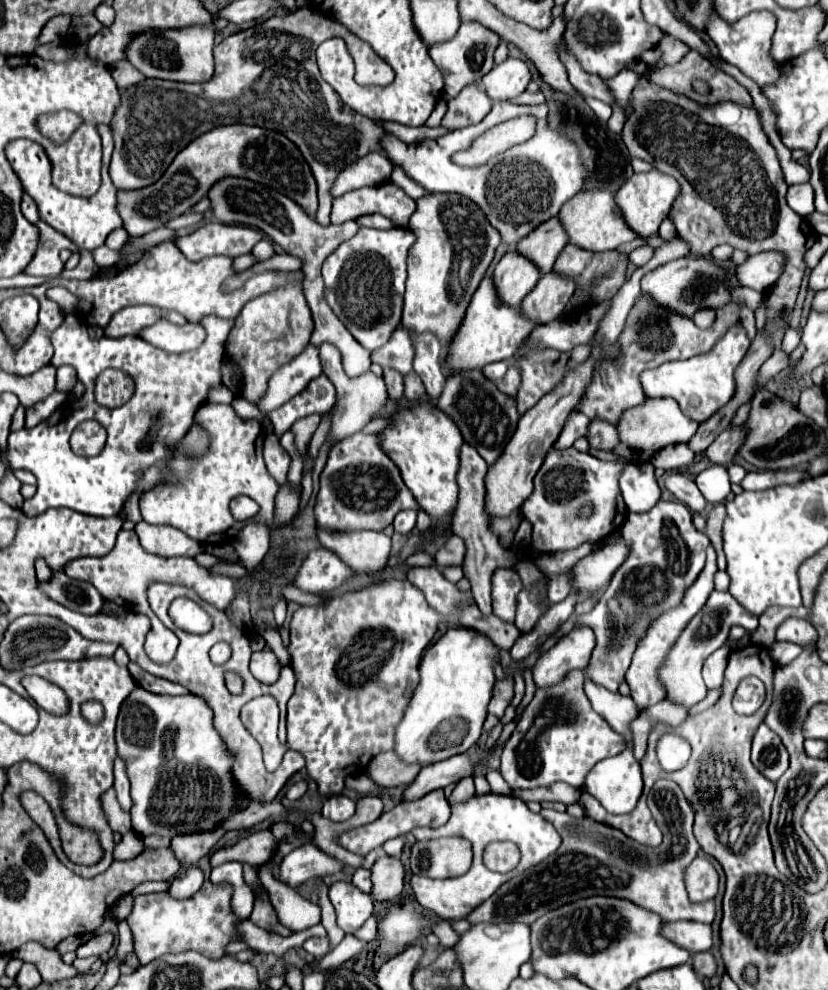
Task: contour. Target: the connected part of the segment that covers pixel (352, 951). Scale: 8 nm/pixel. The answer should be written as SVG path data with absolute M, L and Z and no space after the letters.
M346 935L344 941L342 941L330 955L326 955L324 959L320 959L318 969L332 969L332 967L338 967L340 963L344 963L344 961L348 961L350 957L358 955L358 953L364 949L364 945L366 945L366 943L360 941L360 939L356 939L354 935Z

